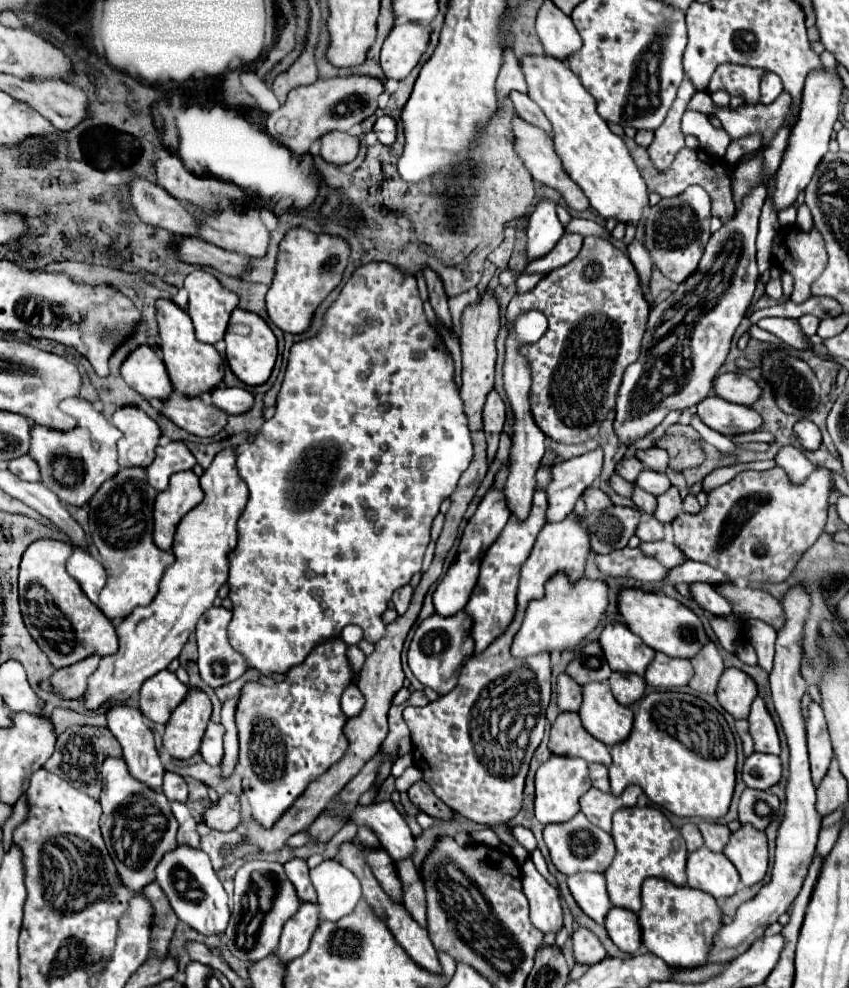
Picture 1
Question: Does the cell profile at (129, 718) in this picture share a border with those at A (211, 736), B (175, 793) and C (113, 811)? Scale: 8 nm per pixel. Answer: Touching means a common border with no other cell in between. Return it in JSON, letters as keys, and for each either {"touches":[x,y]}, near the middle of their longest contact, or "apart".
{"A":"apart","B":{"touches":[162,781]},"C":{"touches":[136,778]}}

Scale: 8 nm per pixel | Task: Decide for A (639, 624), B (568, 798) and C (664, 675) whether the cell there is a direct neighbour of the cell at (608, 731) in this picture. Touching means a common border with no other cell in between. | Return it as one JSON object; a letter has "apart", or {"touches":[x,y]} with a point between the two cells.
{"A":"apart","B":"apart","C":"apart"}

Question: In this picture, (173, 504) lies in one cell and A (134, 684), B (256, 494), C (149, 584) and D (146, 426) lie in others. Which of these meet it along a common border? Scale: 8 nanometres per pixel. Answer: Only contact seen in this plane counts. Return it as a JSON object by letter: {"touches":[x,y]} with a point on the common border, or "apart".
{"A":{"touches":[188,512]},"B":"apart","C":{"touches":[152,527]},"D":"apart"}

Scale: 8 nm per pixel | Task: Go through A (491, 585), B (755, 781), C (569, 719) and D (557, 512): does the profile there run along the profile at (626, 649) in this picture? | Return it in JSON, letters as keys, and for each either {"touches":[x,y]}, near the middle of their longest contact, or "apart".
{"A":"apart","B":"apart","C":"apart","D":"apart"}

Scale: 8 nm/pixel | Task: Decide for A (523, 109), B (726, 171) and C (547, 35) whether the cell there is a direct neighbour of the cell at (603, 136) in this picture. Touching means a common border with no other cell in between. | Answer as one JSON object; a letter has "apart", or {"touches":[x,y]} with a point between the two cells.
{"A":{"touches":[544,113]},"B":{"touches":[636,165]},"C":{"touches":[554,58]}}

